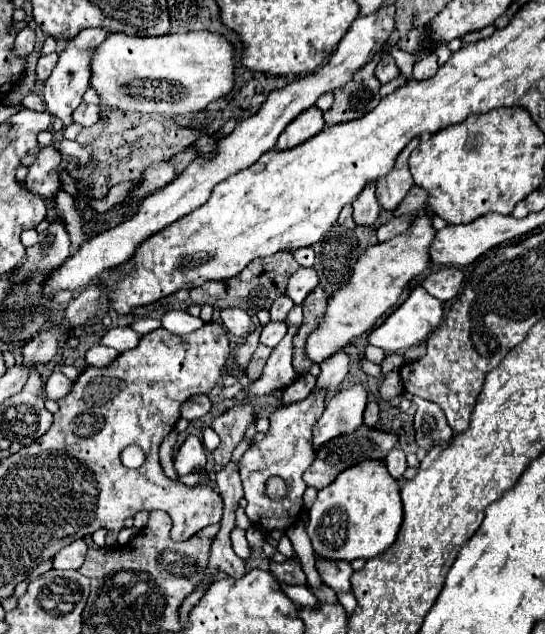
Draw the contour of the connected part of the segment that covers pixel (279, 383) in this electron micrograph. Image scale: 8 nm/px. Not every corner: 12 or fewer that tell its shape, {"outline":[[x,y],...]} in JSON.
{"outline":[[288,333],[268,357],[260,379],[240,391],[236,403],[250,395],[268,397],[296,379],[292,367],[292,337]]}

